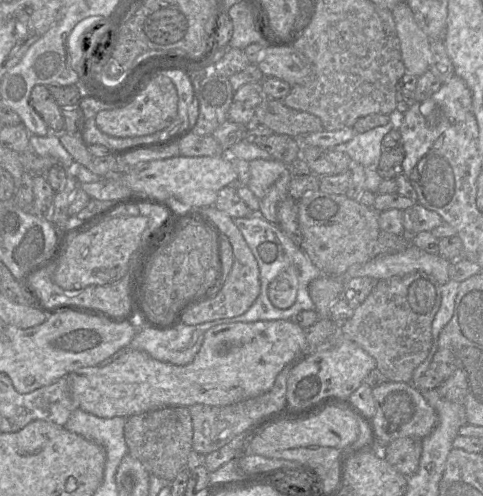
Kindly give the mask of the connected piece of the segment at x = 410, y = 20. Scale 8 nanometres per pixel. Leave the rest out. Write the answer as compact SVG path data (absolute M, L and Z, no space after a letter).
M403 1L392 10L405 73L416 77L424 74L431 64L431 39L423 32L414 19L412 10Z

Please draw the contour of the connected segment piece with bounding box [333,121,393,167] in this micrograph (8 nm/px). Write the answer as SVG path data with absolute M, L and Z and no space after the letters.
M393 123L375 127L364 133L356 133L348 142L335 145L335 151L346 153L352 164L377 167L382 153L382 139L393 129Z

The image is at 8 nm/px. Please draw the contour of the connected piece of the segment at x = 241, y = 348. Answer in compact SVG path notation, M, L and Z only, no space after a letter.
M291 320L237 322L210 328L194 360L184 366L156 360L144 351L130 351L105 366L79 368L66 377L75 409L101 418L128 418L164 407L190 407L195 404L227 406L259 396L273 387L276 377L286 365L294 364L316 348L308 344L304 328Z

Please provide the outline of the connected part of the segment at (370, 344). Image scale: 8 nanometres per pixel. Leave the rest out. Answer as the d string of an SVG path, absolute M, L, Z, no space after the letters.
M416 272L405 276L394 276L387 279L379 280L375 288L368 295L368 297L354 309L353 316L348 319L341 327L340 333L358 344L363 350L371 355L376 360L376 368L392 382L412 382L414 370L427 358L432 347L432 322L441 305L441 287L442 285L425 273Z

